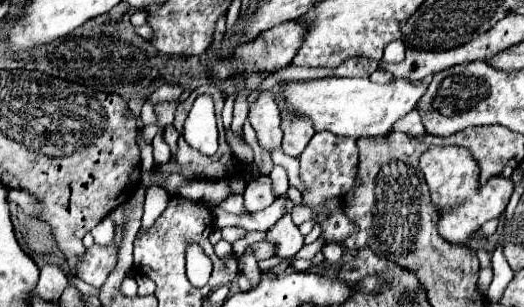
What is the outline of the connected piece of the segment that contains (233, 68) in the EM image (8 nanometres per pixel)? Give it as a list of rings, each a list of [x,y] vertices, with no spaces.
[[[286,21],[286,23],[280,23],[268,31],[264,31],[262,35],[258,35],[256,41],[252,43],[246,43],[242,47],[236,49],[232,61],[222,61],[218,63],[214,69],[212,69],[212,75],[218,77],[218,79],[226,79],[230,75],[242,75],[242,73],[254,73],[254,71],[268,71],[268,73],[274,73],[286,65],[292,63],[296,51],[300,49],[300,45],[304,43],[306,39],[306,23],[304,21]]]

